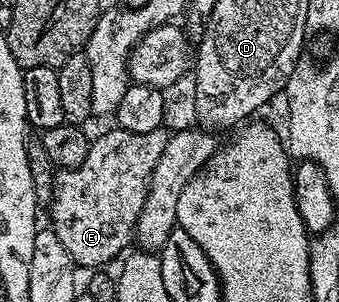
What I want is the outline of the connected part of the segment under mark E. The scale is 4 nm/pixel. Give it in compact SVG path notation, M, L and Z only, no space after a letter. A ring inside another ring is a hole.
M120 129L112 130L103 132L98 139L94 138L90 142L89 148L93 150L93 155L87 153L87 157L89 159L113 159L113 171L109 171L109 175L113 175L113 191L105 187L105 183L109 183L105 175L81 175L81 171L75 168L74 171L58 170L53 176L53 199L47 207L49 219L53 222L50 223L51 229L59 237L59 241L63 241L63 249L67 249L67 253L78 268L104 268L104 263L111 262L128 245L129 239L131 243L141 210L145 207L145 198L149 192L149 179L153 176L155 165L170 136L170 132L165 129L151 133L127 133Z

